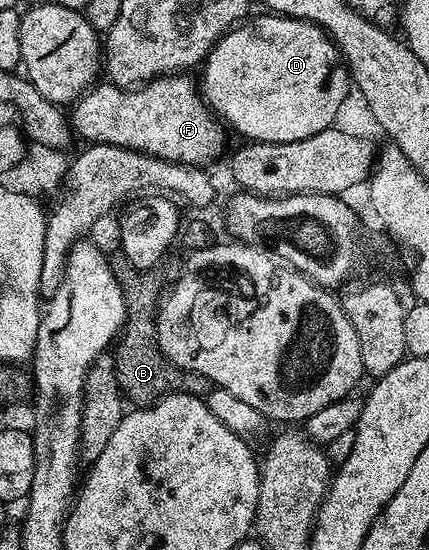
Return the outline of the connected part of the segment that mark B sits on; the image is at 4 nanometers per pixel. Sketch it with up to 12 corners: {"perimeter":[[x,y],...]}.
{"perimeter":[[109,262],[127,301],[113,351],[120,392],[207,397],[211,379],[176,367],[155,337],[156,272]]}

